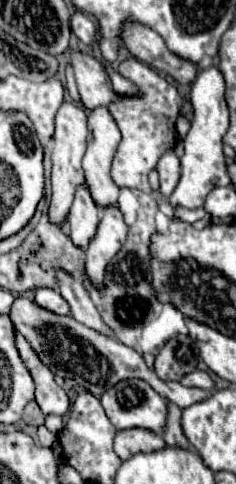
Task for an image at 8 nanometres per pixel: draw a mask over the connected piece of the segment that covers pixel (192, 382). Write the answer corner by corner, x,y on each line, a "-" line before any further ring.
195,370
191,374
187,374
183,380
181,380
183,386
195,386
195,388
201,388
201,390
213,390
215,388
215,382
211,380
211,376
203,370

